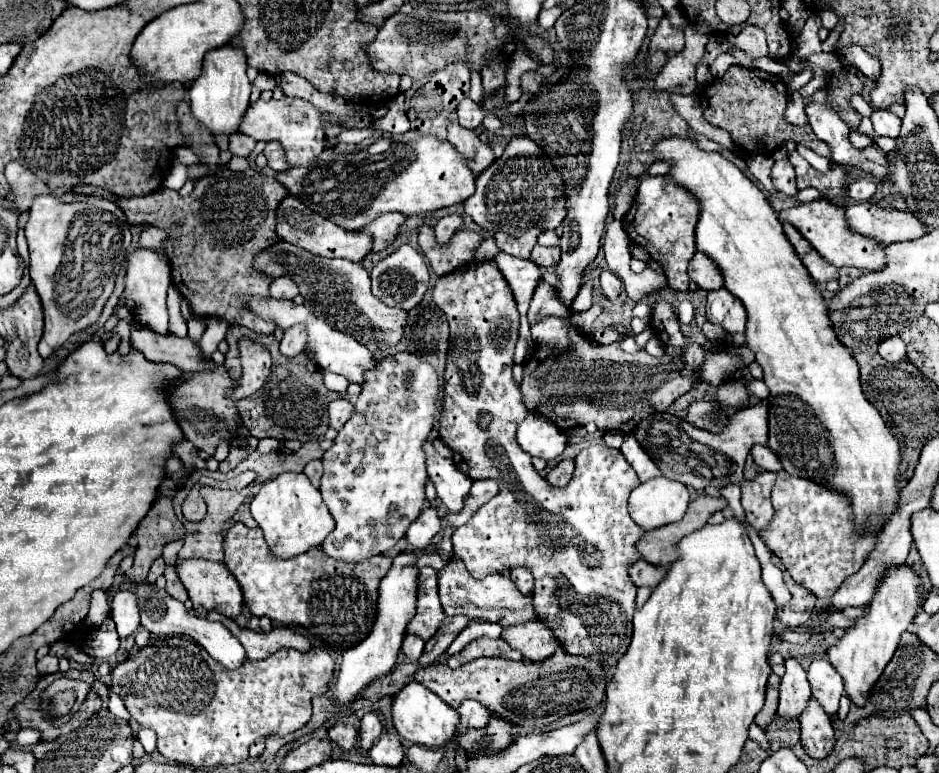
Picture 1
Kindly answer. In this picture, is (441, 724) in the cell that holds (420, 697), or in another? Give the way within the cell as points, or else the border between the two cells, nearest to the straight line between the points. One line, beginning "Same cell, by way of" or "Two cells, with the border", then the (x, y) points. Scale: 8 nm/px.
Same cell, by way of (425, 714), (439, 718)

